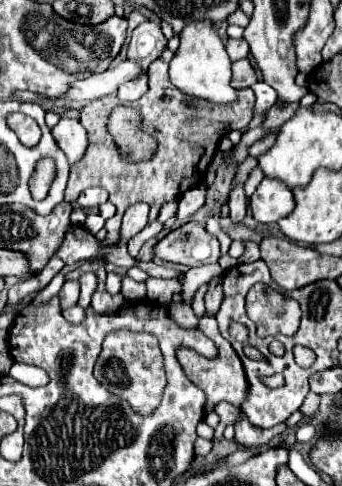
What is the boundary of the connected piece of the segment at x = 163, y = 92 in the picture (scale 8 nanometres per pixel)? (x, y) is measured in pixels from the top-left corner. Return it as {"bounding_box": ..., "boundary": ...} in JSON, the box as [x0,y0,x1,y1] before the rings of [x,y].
{"bounding_box":[65,49,255,231],"boundary":[[[163,49],[163,53],[149,65],[149,91],[133,103],[135,109],[143,111],[147,127],[151,127],[159,139],[159,155],[155,155],[155,159],[149,159],[149,163],[123,163],[123,159],[115,155],[115,143],[111,143],[111,135],[107,131],[107,117],[111,109],[119,105],[119,99],[115,95],[107,95],[87,103],[85,107],[79,107],[79,123],[87,129],[89,143],[83,157],[71,165],[65,201],[76,201],[83,189],[93,185],[107,189],[109,201],[117,207],[117,215],[105,223],[107,231],[119,231],[125,209],[137,201],[151,205],[149,219],[153,221],[165,201],[171,201],[195,185],[195,173],[201,173],[199,167],[211,165],[221,137],[233,129],[247,127],[253,117],[255,97],[251,89],[237,89],[237,99],[229,105],[214,105],[195,98],[191,105],[185,105],[190,97],[187,99],[187,95],[169,81],[171,57],[173,53],[169,49]]]}

